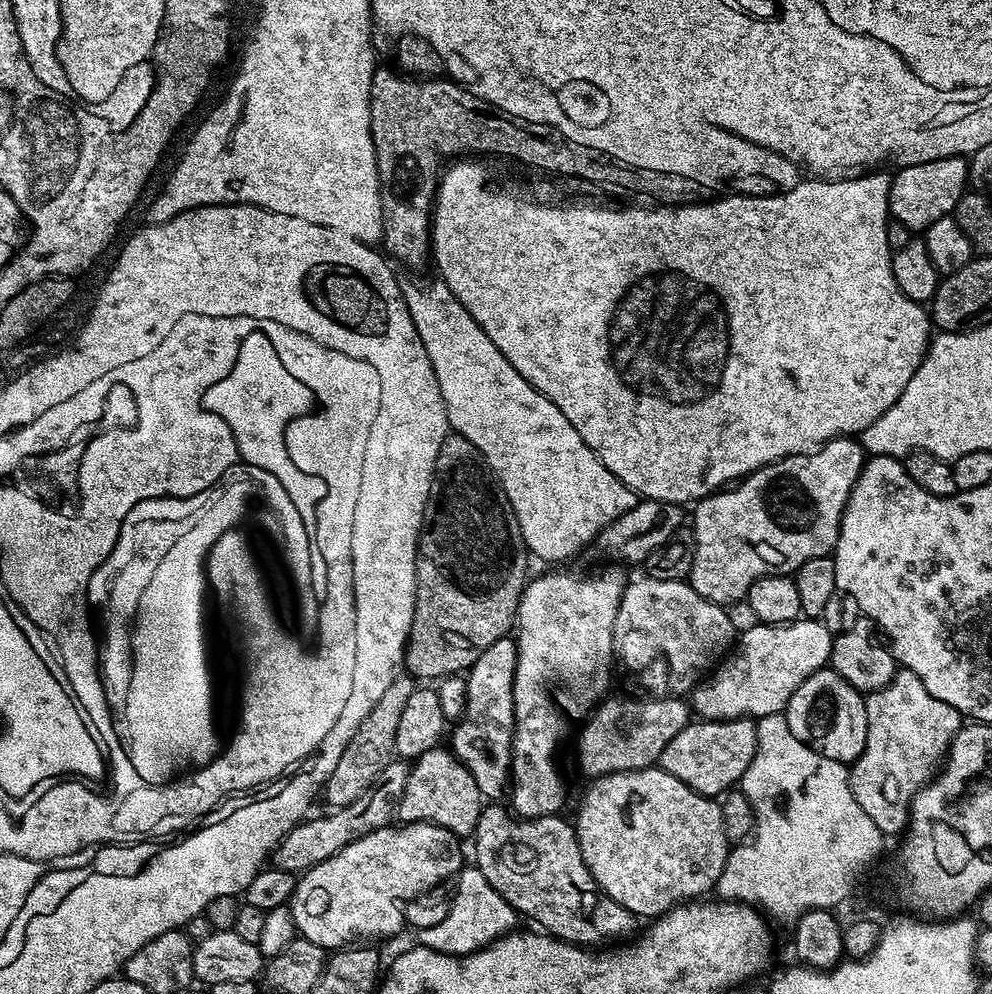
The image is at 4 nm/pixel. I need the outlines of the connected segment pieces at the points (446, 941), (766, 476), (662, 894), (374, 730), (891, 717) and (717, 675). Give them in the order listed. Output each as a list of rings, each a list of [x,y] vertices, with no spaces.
[[[467,868],[455,877],[456,893],[452,896],[448,913],[437,924],[421,930],[419,943],[423,947],[442,954],[465,956],[492,944],[499,936],[506,936],[517,927],[518,914],[512,909],[510,902],[506,902],[506,898],[502,898],[498,890],[490,886],[490,882],[486,882],[479,868]]]
[[[859,439],[828,440],[819,448],[813,448],[811,452],[800,452],[796,456],[775,460],[757,472],[749,472],[735,486],[725,487],[704,497],[695,505],[696,517],[692,520],[692,589],[710,602],[729,606],[743,601],[750,586],[758,578],[795,574],[802,562],[829,555],[835,549],[836,539],[840,533],[840,519],[850,498],[850,490],[864,468],[865,459],[864,446]]]
[[[658,766],[597,776],[588,785],[590,785],[589,788],[585,790],[584,797],[580,800],[580,809],[576,812],[576,820],[574,819],[578,846],[582,850],[582,858],[590,870],[594,882],[598,882],[601,890],[610,898],[614,898],[614,902],[618,902],[618,906],[626,906],[626,910],[630,910],[637,918],[644,918],[644,916],[655,918],[663,916],[665,912],[675,908],[681,902],[695,901],[697,898],[703,897],[700,896],[703,892],[709,891],[711,893],[715,889],[723,867],[726,866],[730,851],[726,830],[722,826],[722,810],[720,809],[719,799],[703,796],[694,790],[690,790],[690,786],[686,786],[686,782],[678,782],[678,778],[674,778],[674,774],[666,774],[666,770],[662,770]]]
[[[381,691],[376,696],[376,705],[370,714],[358,726],[354,738],[342,750],[342,758],[338,758],[338,766],[330,774],[328,781],[322,789],[322,800],[329,804],[329,809],[350,806],[359,796],[367,790],[380,771],[394,760],[395,735],[398,729],[398,718],[388,718],[388,696]]]
[[[907,670],[897,671],[895,678],[885,688],[867,693],[864,705],[868,719],[866,746],[850,768],[852,793],[858,806],[862,806],[878,830],[891,838],[895,832],[900,834],[907,829],[912,800],[939,773],[945,763],[948,747],[962,727],[962,717],[958,710],[954,710],[954,706],[942,702],[942,698],[934,698],[934,694],[922,686],[918,674]]]
[[[801,618],[794,620],[790,624],[762,624],[757,622],[752,628],[747,628],[739,633],[738,639],[735,641],[734,647],[729,651],[728,655],[720,661],[718,667],[707,678],[700,681],[690,693],[690,708],[699,719],[702,720],[742,720],[745,718],[759,718],[761,716],[769,716],[775,712],[783,713],[788,707],[790,698],[794,694],[794,690],[798,690],[798,686],[802,686],[802,682],[806,682],[806,678],[810,674],[814,674],[819,668],[825,667],[829,663],[832,655],[833,633],[828,633],[828,628],[816,618]]]

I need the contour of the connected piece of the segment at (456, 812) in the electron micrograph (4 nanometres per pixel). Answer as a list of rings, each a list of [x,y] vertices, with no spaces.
[[[437,746],[426,750],[409,767],[408,781],[395,815],[405,824],[437,824],[450,830],[457,838],[465,838],[475,833],[481,811],[478,782],[474,782],[470,770],[466,770],[466,766],[447,747]]]

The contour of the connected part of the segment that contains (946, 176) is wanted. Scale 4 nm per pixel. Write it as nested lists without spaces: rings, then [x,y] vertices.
[[[967,157],[936,159],[934,162],[905,165],[897,172],[899,173],[894,174],[891,179],[896,188],[891,188],[888,195],[888,209],[896,208],[891,217],[899,225],[908,220],[905,229],[909,229],[912,224],[918,224],[918,232],[924,232],[931,226],[928,220],[936,222],[955,211],[956,204],[965,193],[968,184],[970,162]]]

